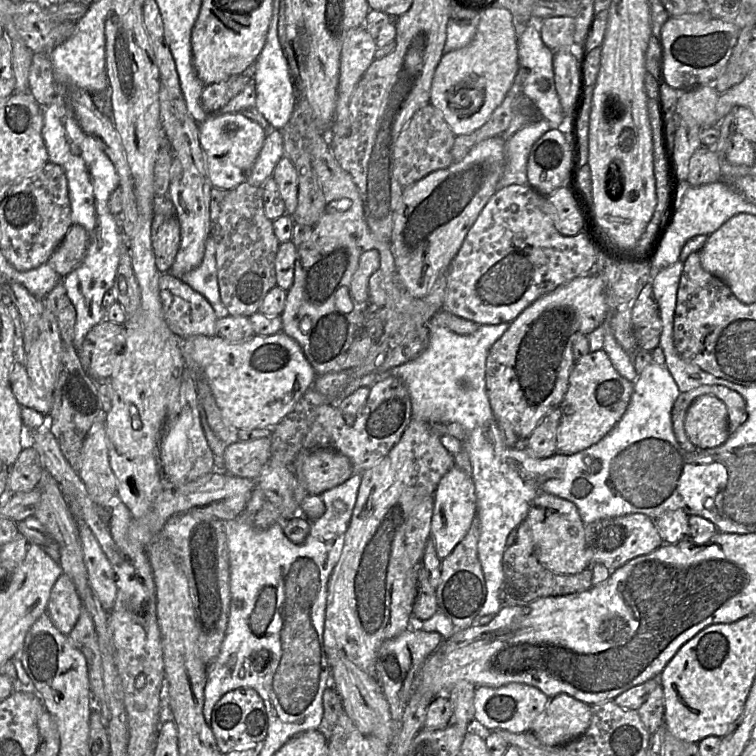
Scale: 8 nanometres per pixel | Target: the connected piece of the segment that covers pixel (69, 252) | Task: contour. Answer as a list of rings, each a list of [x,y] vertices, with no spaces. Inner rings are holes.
[[[72,224],[65,238],[47,261],[48,264],[64,278],[83,261],[89,245],[86,229]]]

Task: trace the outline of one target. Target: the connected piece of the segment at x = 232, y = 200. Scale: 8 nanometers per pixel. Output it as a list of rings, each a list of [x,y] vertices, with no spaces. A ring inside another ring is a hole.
[[[245,182],[233,189],[212,187],[210,237],[215,243],[221,301],[229,315],[250,317],[259,311],[267,293],[276,287],[275,258],[281,244],[274,234],[273,222],[264,212],[262,186]],[[222,190],[228,193],[221,195]],[[217,196],[223,197],[216,202]]]

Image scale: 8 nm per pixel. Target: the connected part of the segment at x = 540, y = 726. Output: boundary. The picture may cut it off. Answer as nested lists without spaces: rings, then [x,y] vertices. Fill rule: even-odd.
[[[560,694],[549,700],[545,711],[534,721],[531,733],[545,745],[563,745],[584,734],[590,721],[591,706]]]

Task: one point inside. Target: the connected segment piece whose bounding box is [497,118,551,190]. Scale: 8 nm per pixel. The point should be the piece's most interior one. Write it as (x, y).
(518, 146)

